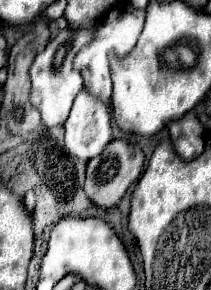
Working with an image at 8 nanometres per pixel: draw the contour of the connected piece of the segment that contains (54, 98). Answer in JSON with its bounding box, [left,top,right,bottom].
[30,26,94,128]

